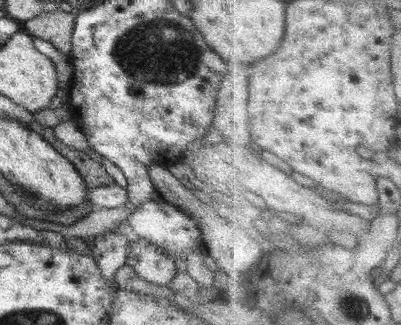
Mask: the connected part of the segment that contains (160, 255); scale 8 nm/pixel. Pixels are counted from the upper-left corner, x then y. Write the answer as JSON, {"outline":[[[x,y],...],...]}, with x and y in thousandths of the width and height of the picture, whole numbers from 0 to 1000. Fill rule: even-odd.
{"outline":[[[349,735],[322,754],[317,818],[379,874],[416,880],[446,834],[444,812],[429,791],[394,754]]]}

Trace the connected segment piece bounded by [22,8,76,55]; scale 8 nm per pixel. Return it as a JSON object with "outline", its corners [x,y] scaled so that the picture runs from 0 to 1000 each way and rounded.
{"outline":[[[150,25],[102,37],[85,55],[55,68],[57,89],[75,108],[92,111],[122,129],[155,166],[172,166],[190,34],[165,37]]]}

